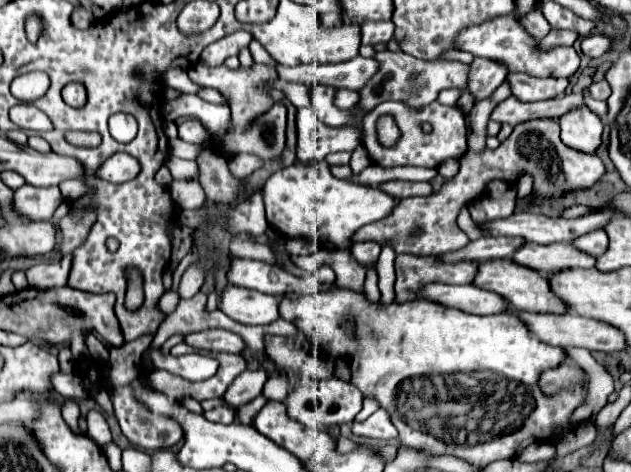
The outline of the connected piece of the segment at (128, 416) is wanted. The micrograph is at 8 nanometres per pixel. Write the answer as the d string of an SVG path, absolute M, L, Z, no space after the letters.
M134 381L128 387L116 391L112 403L122 427L122 433L138 447L146 451L168 449L182 439L182 429L168 417L154 415L146 407L142 407L132 395L138 383Z

